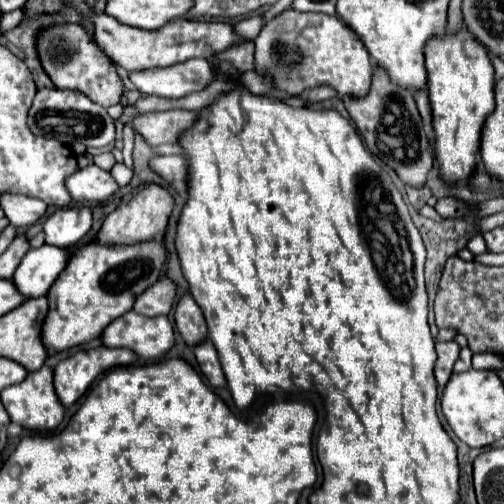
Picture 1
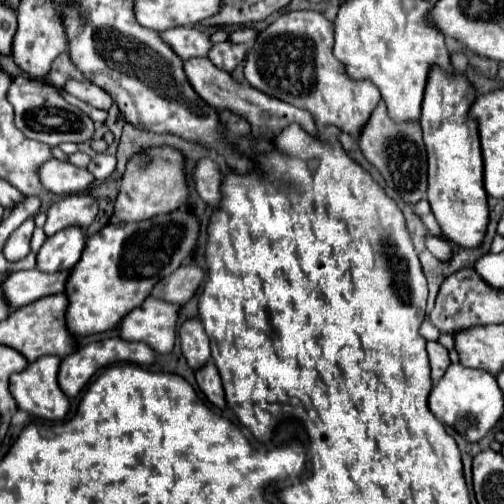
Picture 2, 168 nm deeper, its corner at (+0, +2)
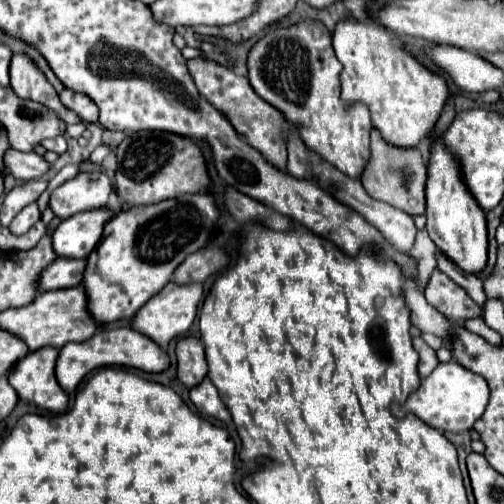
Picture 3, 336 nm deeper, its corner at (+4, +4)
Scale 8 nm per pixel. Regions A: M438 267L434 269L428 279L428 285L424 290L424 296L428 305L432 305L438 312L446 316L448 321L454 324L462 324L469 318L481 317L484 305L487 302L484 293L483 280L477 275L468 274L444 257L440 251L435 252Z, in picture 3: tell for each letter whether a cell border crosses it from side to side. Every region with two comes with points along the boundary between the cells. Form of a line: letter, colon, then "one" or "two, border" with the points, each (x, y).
A: two, border (437, 268), (455, 281), (482, 309)

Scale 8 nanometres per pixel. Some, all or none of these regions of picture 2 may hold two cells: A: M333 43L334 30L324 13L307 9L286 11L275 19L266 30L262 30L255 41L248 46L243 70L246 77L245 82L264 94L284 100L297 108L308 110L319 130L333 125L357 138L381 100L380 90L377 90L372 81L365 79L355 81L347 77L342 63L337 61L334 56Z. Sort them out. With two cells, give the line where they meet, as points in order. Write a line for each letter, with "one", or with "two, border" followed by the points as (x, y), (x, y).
A: one

